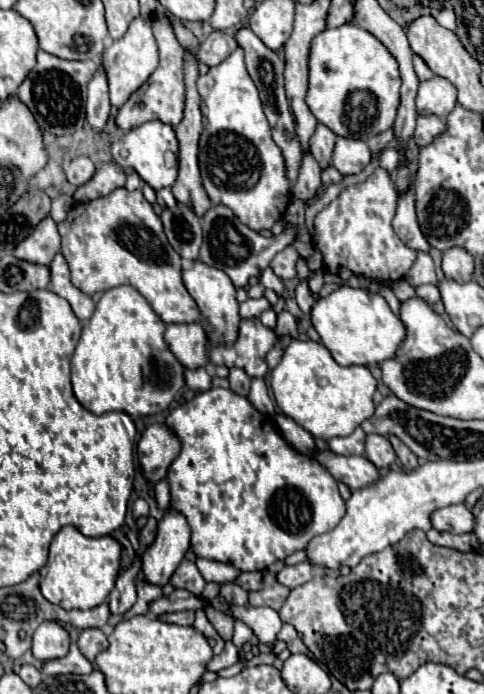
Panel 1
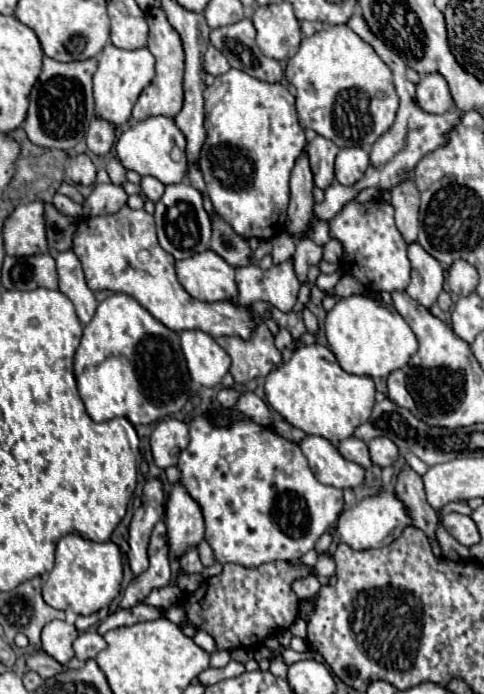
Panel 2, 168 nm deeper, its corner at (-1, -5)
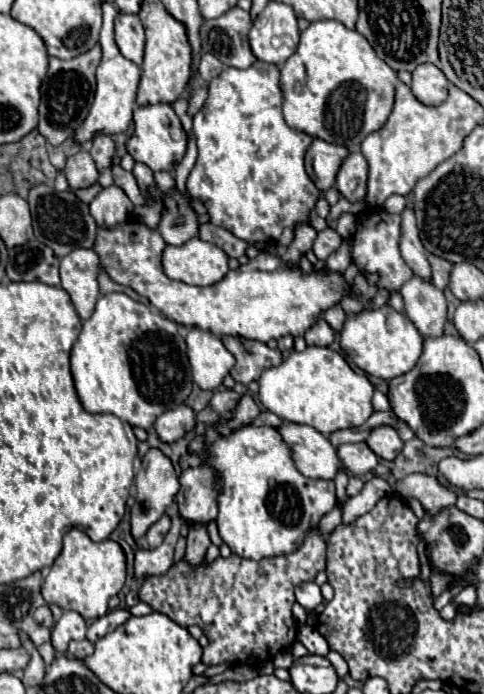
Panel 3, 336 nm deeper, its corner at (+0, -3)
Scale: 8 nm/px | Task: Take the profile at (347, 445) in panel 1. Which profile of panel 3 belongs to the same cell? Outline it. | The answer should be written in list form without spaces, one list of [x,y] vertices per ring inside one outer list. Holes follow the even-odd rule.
[[[366,442],[342,444],[342,446],[338,446],[338,454],[340,454],[346,470],[354,476],[362,476],[366,472],[372,472],[378,464],[376,454],[368,448]]]

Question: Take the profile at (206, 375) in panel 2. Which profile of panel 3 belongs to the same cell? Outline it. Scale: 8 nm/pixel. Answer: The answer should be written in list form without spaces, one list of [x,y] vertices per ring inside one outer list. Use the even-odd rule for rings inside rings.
[[[192,328],[186,336],[192,378],[202,390],[216,390],[234,366],[234,356],[212,332]]]

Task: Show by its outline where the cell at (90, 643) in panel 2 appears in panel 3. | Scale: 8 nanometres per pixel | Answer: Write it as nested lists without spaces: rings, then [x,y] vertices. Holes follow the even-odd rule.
[[[72,640],[70,646],[68,646],[68,652],[74,656],[74,658],[86,658],[94,652],[94,644],[90,640]]]

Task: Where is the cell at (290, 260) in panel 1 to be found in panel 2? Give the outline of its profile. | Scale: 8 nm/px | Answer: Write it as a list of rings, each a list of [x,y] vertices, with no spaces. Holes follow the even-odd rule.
[[[305,238],[297,244],[297,250],[293,254],[293,262],[295,262],[295,272],[301,282],[307,278],[307,268],[311,264],[319,264],[321,256],[323,256],[323,246],[315,244],[311,238]]]

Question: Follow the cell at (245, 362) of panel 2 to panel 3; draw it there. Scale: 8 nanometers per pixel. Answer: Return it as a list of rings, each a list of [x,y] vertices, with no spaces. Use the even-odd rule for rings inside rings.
[[[224,336],[222,342],[228,348],[228,352],[236,358],[230,376],[242,384],[250,384],[252,380],[258,380],[266,368],[278,366],[282,362],[280,350],[272,350],[264,342],[244,340],[236,336]]]

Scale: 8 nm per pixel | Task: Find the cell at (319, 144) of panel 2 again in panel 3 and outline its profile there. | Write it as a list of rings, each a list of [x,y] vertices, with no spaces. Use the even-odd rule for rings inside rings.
[[[318,138],[312,140],[310,148],[306,150],[306,172],[320,192],[326,192],[334,186],[336,172],[346,156],[348,148],[344,146],[330,144]]]

